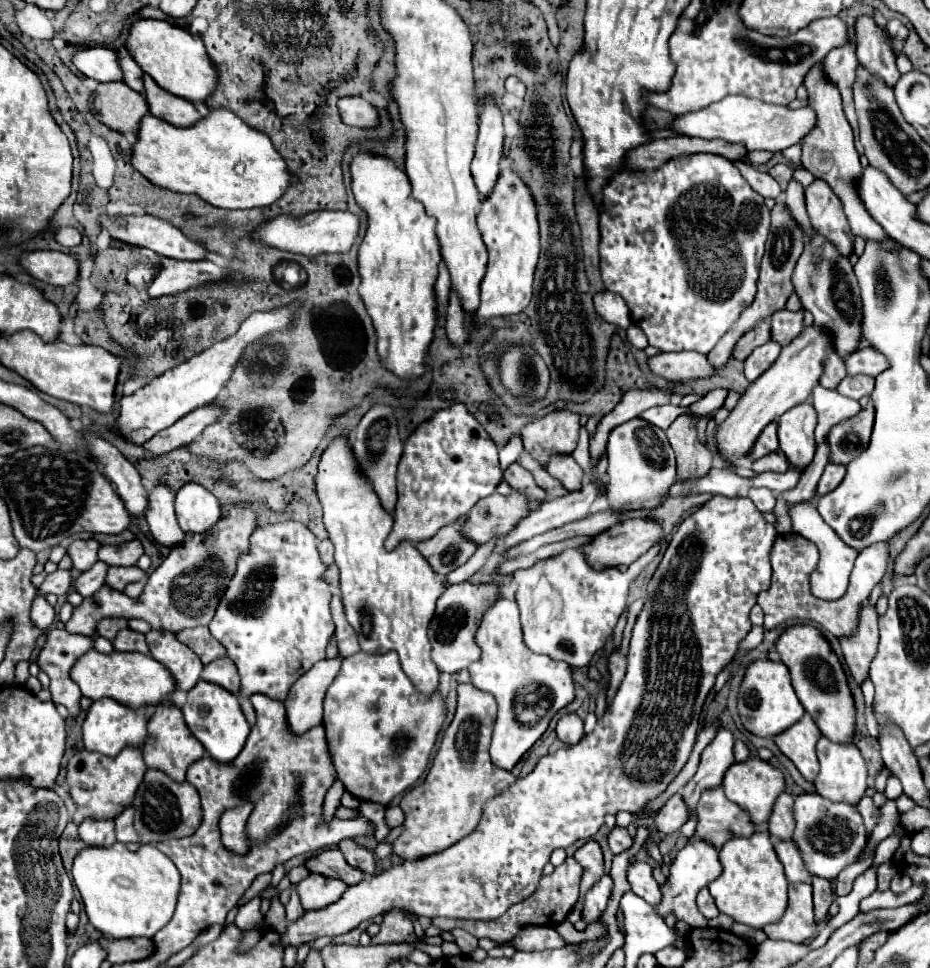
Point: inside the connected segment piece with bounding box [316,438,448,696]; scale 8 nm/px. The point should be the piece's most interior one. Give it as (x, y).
(389, 598)

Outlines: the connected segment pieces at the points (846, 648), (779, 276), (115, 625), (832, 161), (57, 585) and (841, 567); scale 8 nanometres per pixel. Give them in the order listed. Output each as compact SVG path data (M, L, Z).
M862 606L856 638L844 638L840 644L852 678L858 686L862 686L862 682L870 676L868 668L878 650L878 614L872 606Z
M776 202L776 206L770 210L772 214L772 226L770 226L770 234L768 234L768 242L766 242L766 252L760 264L760 280L758 280L758 292L754 302L740 314L738 322L734 322L734 326L728 330L728 334L724 334L724 338L714 346L714 350L708 354L710 362L716 366L716 370L720 370L728 358L732 356L732 348L738 342L738 338L742 334L746 334L754 324L758 324L760 320L768 320L776 310L786 306L786 300L790 298L790 294L794 292L792 286L792 272L796 266L796 260L802 254L804 248L804 234L800 230L800 224L794 220L792 212L788 210L788 206L784 202Z
M102 618L98 622L98 626L96 626L96 634L104 636L104 638L108 638L112 642L116 638L116 632L126 628L126 626L128 626L126 618Z
M822 64L814 66L808 72L808 76L804 78L804 86L806 86L808 96L810 96L810 106L818 114L818 124L816 124L816 130L812 130L812 134L808 134L808 138L802 140L802 166L808 172L812 172L814 178L824 180L832 188L832 192L840 198L840 202L844 206L844 214L848 218L848 224L850 224L850 230L852 230L854 236L860 236L866 242L868 240L876 240L876 242L880 242L882 250L896 252L896 248L898 248L896 242L892 242L888 238L888 234L884 232L884 228L868 214L864 202L858 196L856 188L858 188L860 176L864 174L864 168L860 166L858 152L854 148L852 128L850 128L850 124L848 124L848 120L844 116L840 92L836 90L836 86L828 84L828 80L824 80L820 70L822 70Z
M56 570L54 574L48 574L46 580L40 584L40 588L36 590L38 596L48 596L48 594L68 594L68 590L72 588L72 574L68 570Z
M814 504L794 506L790 510L790 518L792 518L794 532L796 534L802 534L810 542L814 542L816 548L820 550L818 566L810 574L810 592L816 598L820 598L820 600L838 600L840 596L844 596L844 592L848 588L848 578L850 578L850 572L852 572L852 566L854 566L854 560L856 560L858 552L852 550L850 546L844 546L842 538L822 520L822 516L818 514L818 510L816 510Z

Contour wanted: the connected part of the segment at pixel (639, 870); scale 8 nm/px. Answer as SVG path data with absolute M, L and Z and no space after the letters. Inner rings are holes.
M634 862L628 868L628 882L632 886L632 892L644 898L648 904L658 906L662 892L658 882L652 876L652 868L646 862Z

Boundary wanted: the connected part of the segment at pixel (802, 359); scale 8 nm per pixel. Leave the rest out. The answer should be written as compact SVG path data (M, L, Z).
M818 326L804 328L788 348L780 352L776 362L756 380L748 386L748 390L740 396L734 410L730 410L728 418L716 426L716 448L718 454L728 460L736 462L752 452L752 446L760 432L774 420L778 420L784 412L798 406L800 402L806 402L806 398L812 394L812 388L818 384L822 374L822 360L834 352L828 346L826 336L822 334Z

